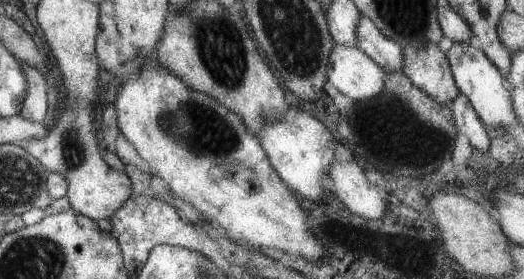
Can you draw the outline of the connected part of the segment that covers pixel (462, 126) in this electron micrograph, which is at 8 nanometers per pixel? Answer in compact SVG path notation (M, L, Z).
M458 94L458 97L448 104L456 131L466 137L471 148L475 149L481 154L488 151L490 139L484 131L483 123L472 109L472 105L465 95Z

